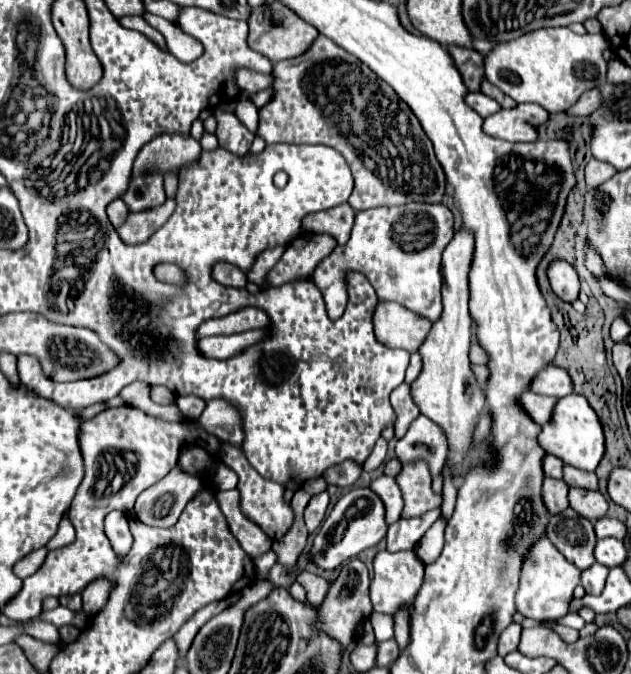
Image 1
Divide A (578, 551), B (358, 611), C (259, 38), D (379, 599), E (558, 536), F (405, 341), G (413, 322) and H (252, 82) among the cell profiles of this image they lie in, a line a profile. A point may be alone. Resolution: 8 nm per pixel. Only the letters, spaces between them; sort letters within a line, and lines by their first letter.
A E
B
C
D
F G
H

